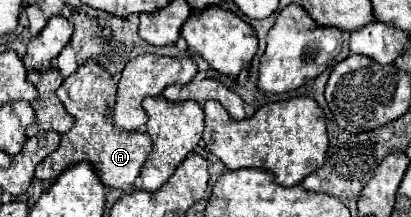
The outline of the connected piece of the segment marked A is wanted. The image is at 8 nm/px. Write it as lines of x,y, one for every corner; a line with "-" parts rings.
86,60
72,76
62,82
56,94
64,104
66,112
72,114
76,122
70,132
62,134
58,150
46,156
36,166
36,178
54,180
76,162
88,160
100,170
100,178
106,186
128,190
140,176
142,166
146,164
146,158
152,152
152,140
146,132
126,132
114,126
112,108
116,96
116,82
112,80
110,72
96,60

